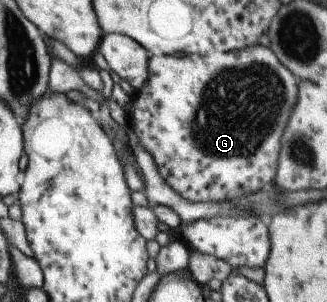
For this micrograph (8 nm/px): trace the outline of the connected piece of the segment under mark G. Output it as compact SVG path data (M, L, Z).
M254 44L230 52L182 56L149 56L146 84L130 97L128 124L152 156L160 178L186 202L222 202L242 198L272 184L280 150L280 134L296 102L298 80L272 50Z

